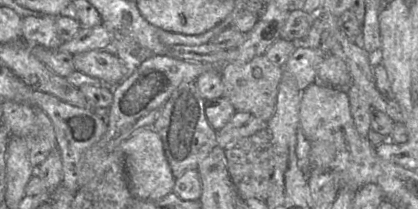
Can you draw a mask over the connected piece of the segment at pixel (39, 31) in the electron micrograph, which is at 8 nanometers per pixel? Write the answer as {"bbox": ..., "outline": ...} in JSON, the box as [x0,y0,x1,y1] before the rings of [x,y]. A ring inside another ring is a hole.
{"bbox":[22,16,63,50],"outline":[[[57,16],[25,17],[22,19],[22,39],[27,44],[57,50],[63,43],[56,31]]]}

